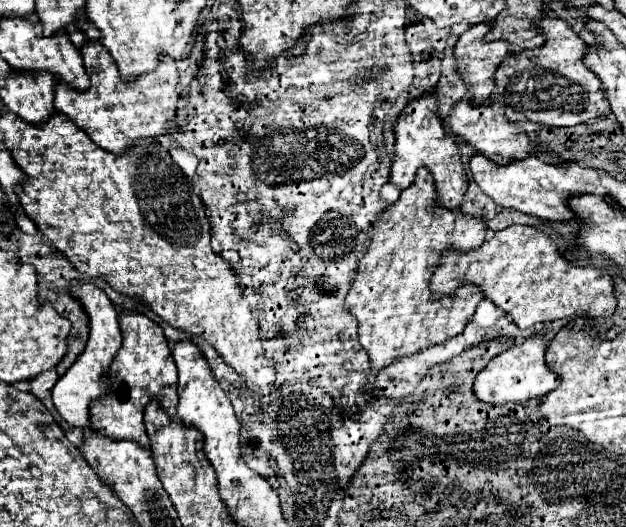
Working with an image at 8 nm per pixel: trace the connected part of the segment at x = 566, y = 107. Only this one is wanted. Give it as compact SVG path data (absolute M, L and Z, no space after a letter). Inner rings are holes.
M544 17L536 23L536 29L540 31L540 35L544 37L544 43L536 49L526 49L520 53L514 53L512 57L506 57L496 73L494 73L494 81L496 81L496 93L502 97L502 101L512 107L514 111L520 111L526 115L528 121L532 123L540 123L540 125L550 125L550 127L566 127L566 125L578 125L584 123L592 117L604 117L610 115L610 105L606 101L604 95L604 85L598 79L596 73L592 73L584 63L582 63L582 55L586 51L584 41L570 29L570 25L562 19L550 19Z

